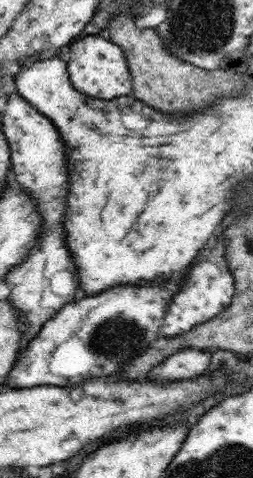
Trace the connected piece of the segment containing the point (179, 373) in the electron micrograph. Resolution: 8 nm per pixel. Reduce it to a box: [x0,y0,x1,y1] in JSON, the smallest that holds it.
[149,350,209,382]

